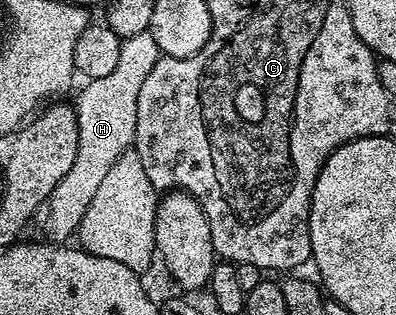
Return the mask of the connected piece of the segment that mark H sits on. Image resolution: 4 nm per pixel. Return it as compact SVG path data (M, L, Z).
M149 31L125 38L113 72L107 76L89 79L77 100L74 100L78 126L77 156L72 162L72 168L48 197L44 212L47 216L43 237L51 245L63 245L77 233L79 222L93 196L96 196L101 181L119 156L133 147L137 97L140 96L141 85L161 57Z

